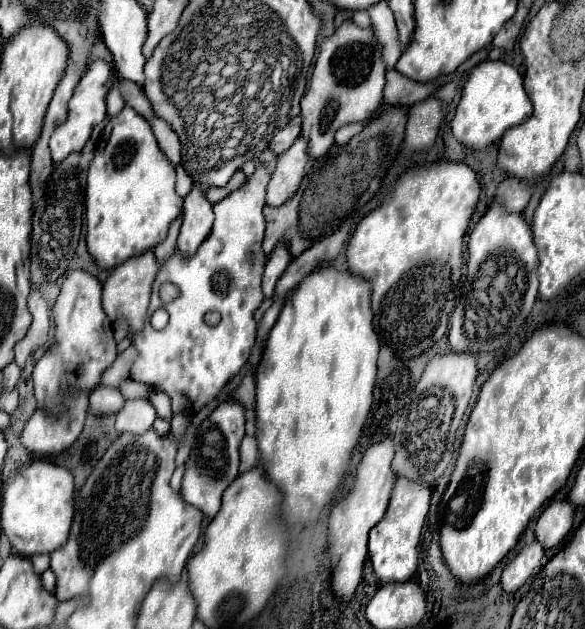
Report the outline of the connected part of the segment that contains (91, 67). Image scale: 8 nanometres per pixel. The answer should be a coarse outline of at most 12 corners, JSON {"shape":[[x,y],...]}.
{"shape":[[87,65],[65,125],[51,135],[53,161],[81,151],[105,119],[111,65]]}

